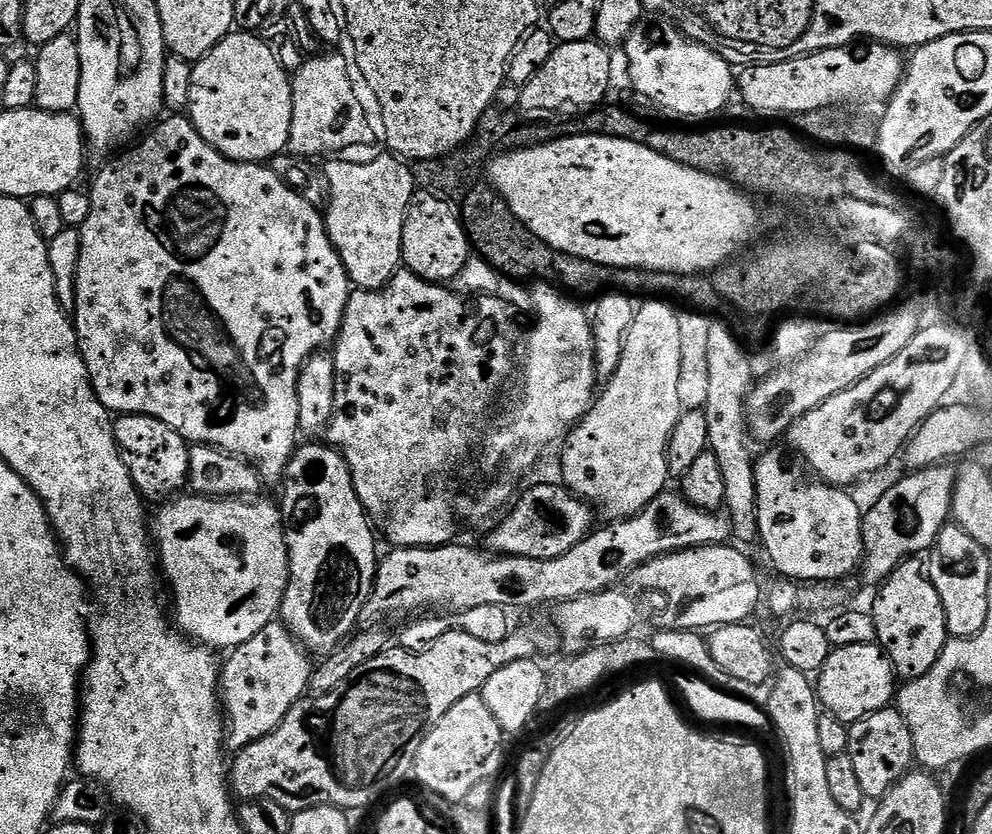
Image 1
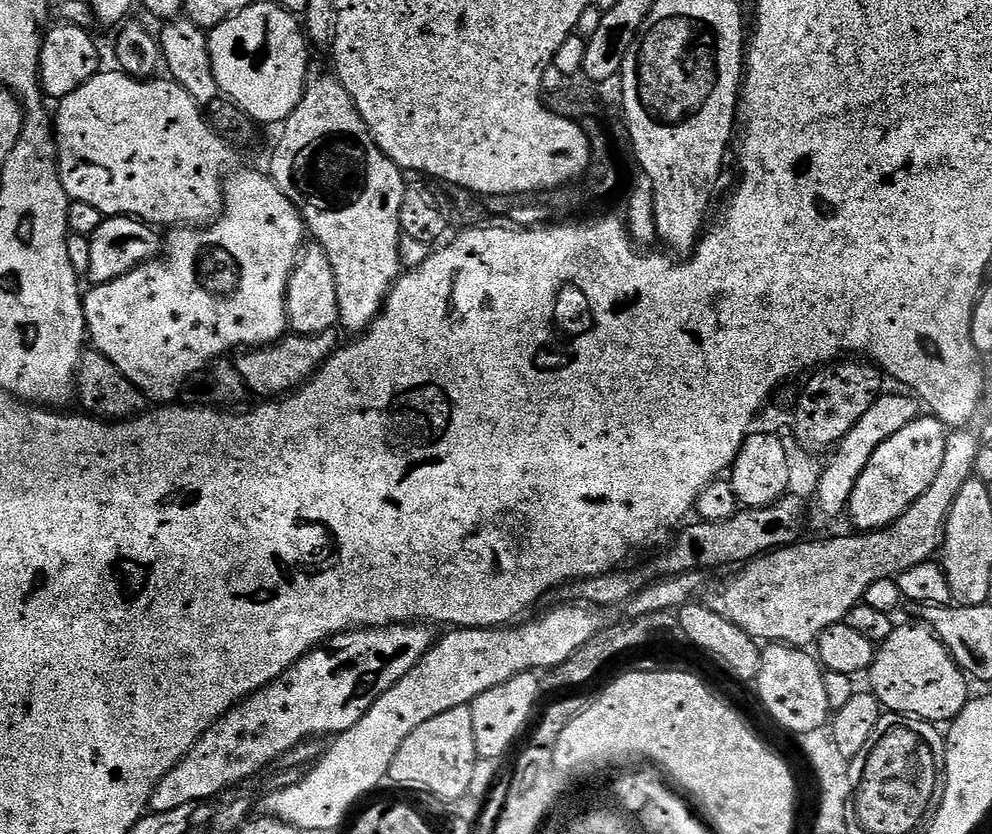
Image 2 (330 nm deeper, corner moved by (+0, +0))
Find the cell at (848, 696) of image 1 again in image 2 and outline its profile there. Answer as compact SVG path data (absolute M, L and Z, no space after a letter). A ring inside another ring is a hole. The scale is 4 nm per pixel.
M920 622L915 623L904 624L901 628L900 625L893 627L890 638L886 638L886 642L877 647L876 657L870 669L870 677L872 676L870 691L873 696L878 698L881 709L900 716L927 720L930 724L940 726L944 724L943 720L945 722L953 721L967 706L970 701L970 694L968 694L970 680L954 662L954 658L946 650L943 642L932 633L931 628Z

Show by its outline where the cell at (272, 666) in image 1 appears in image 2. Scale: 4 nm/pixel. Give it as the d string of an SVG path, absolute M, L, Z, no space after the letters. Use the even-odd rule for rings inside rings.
M390 624L387 628L343 632L340 636L332 637L330 646L313 648L277 680L253 696L248 696L241 704L230 709L217 724L212 724L210 730L206 730L201 740L180 759L178 766L174 766L174 770L170 770L170 774L158 782L152 795L151 811L178 810L178 806L211 801L211 796L258 775L275 760L283 761L285 754L304 741L324 736L335 738L350 730L350 726L354 726L354 722L358 722L358 718L362 718L362 714L366 714L366 710L370 710L370 706L374 706L374 702L378 702L378 698L382 698L382 694L386 694L394 682L401 680L427 654L434 644L434 636L432 638L427 630L420 624Z

